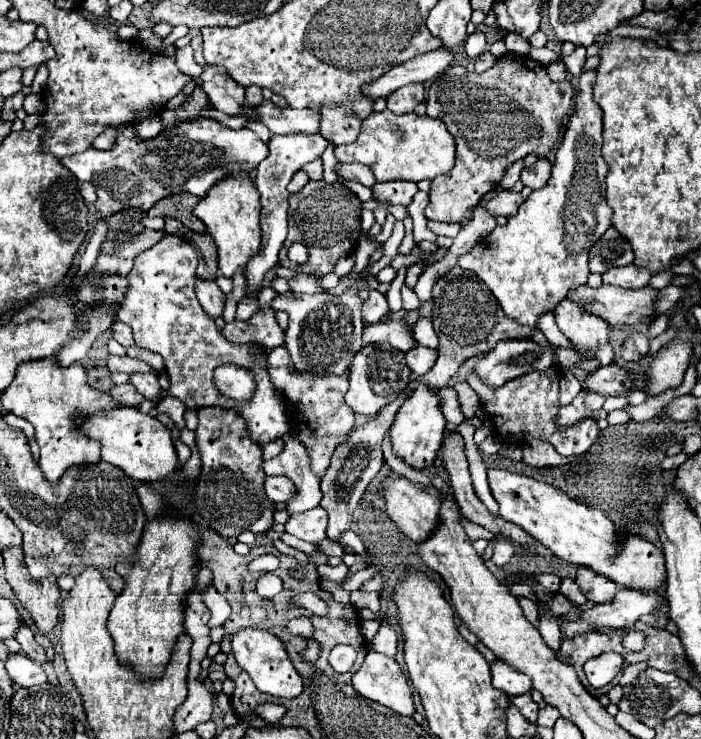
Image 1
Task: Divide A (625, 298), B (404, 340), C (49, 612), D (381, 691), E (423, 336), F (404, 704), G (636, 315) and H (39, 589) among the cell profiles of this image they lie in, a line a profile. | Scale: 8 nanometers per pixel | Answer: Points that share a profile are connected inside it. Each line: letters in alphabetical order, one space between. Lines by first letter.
A G
B
C H
D F
E

